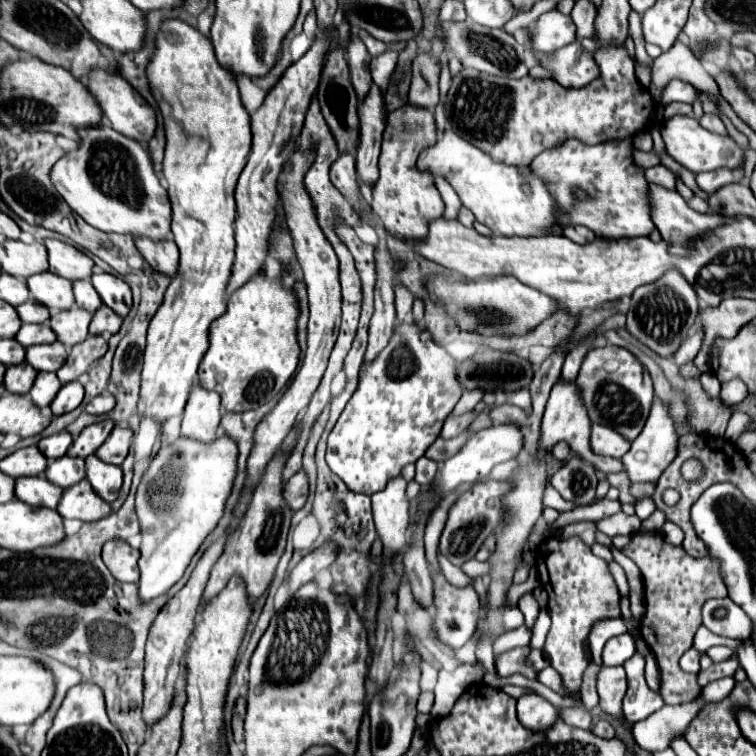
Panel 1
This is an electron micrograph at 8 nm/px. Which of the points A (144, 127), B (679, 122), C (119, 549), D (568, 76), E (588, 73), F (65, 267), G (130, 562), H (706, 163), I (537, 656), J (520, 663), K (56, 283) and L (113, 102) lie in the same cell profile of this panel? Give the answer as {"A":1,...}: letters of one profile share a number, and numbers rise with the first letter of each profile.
{"A":1,"B":2,"C":3,"D":4,"E":4,"F":5,"G":3,"H":2,"I":6,"J":7,"K":8,"L":1}

